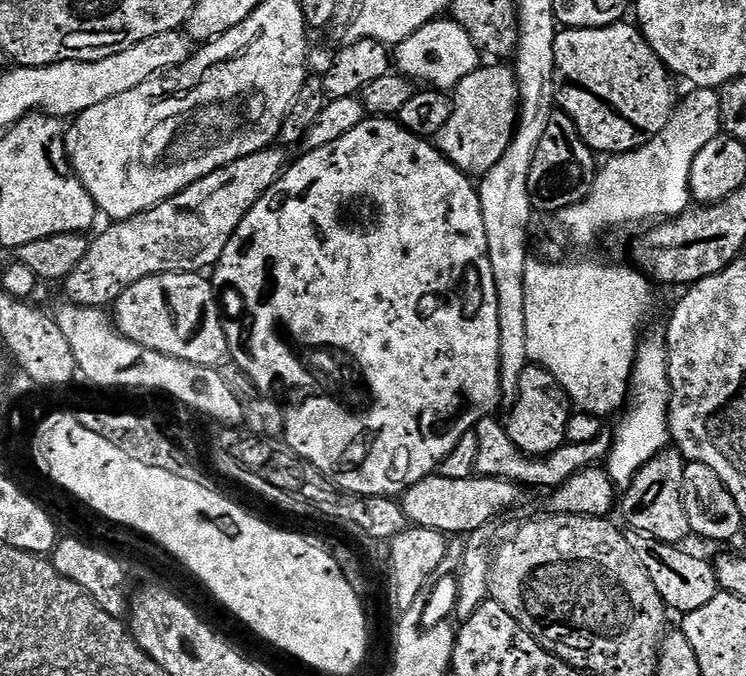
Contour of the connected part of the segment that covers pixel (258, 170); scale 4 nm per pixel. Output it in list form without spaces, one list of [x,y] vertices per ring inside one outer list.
[[[269,146],[253,156],[238,158],[238,162],[230,162],[194,182],[177,196],[172,196],[166,202],[146,210],[129,220],[117,220],[109,223],[108,229],[97,240],[88,245],[86,258],[78,262],[78,267],[63,280],[62,288],[69,301],[79,304],[82,308],[103,308],[115,305],[116,299],[134,282],[142,282],[142,278],[150,278],[154,274],[167,272],[199,272],[211,269],[222,258],[222,250],[230,242],[230,238],[238,230],[242,218],[257,202],[275,186],[282,173],[289,167],[290,159],[280,146]]]

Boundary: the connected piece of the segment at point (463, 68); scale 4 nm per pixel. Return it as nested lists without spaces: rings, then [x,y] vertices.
[[[437,18],[426,26],[422,26],[410,38],[395,45],[394,64],[399,75],[408,77],[413,82],[425,80],[425,85],[436,90],[452,90],[470,73],[482,64],[482,53],[474,46],[470,34],[451,18]]]

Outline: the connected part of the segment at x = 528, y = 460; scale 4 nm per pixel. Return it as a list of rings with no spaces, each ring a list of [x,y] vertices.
[[[495,415],[482,418],[474,431],[478,438],[478,462],[476,472],[482,476],[502,478],[506,482],[528,488],[545,488],[551,490],[562,486],[574,474],[578,474],[587,468],[595,468],[603,465],[612,452],[614,436],[611,431],[601,431],[600,437],[594,442],[582,442],[581,444],[564,443],[561,448],[554,450],[549,456],[527,456],[514,442],[510,442],[510,434],[503,423],[496,421]]]

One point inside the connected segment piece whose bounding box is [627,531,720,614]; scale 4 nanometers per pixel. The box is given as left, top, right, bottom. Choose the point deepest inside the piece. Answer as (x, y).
(686, 582)

